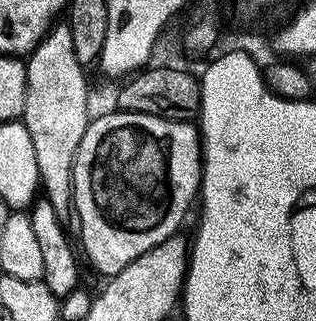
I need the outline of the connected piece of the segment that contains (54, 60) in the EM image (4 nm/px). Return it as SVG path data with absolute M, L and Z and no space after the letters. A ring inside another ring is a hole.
M57 24L46 35L45 41L29 56L26 64L28 69L28 98L25 117L22 122L32 136L32 143L36 150L39 180L45 196L52 203L58 215L64 217L73 210L74 163L79 153L80 142L84 141L84 135L92 122L90 93L86 79L87 72L76 60L69 24Z

